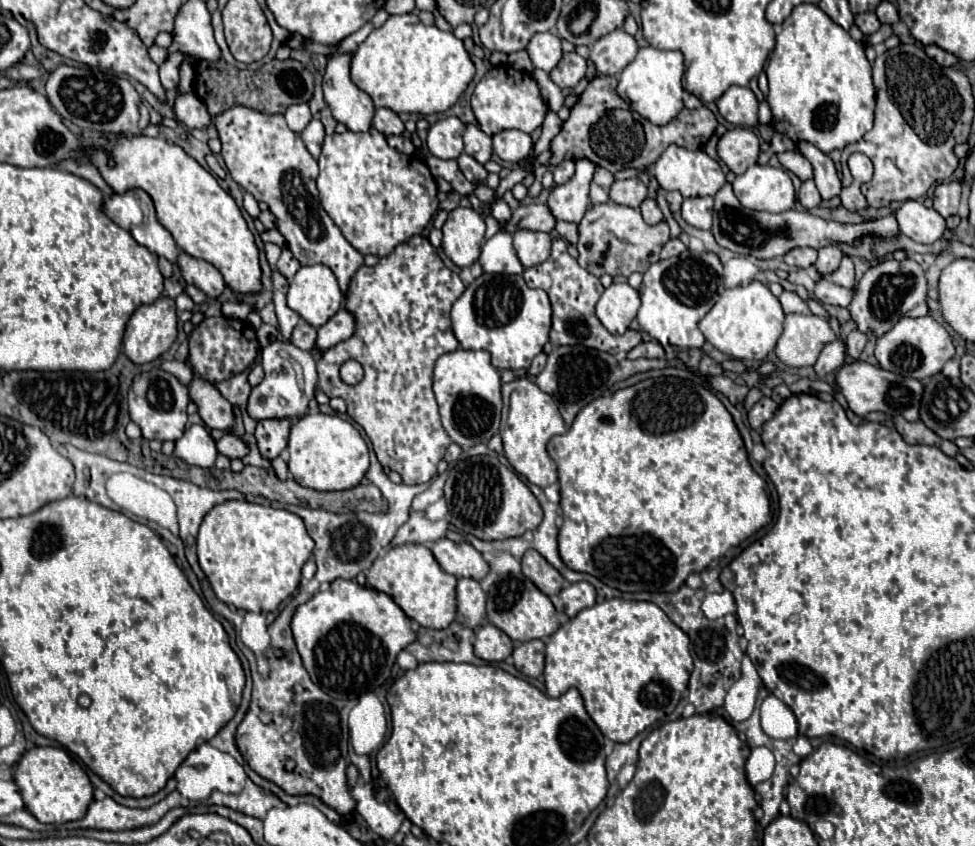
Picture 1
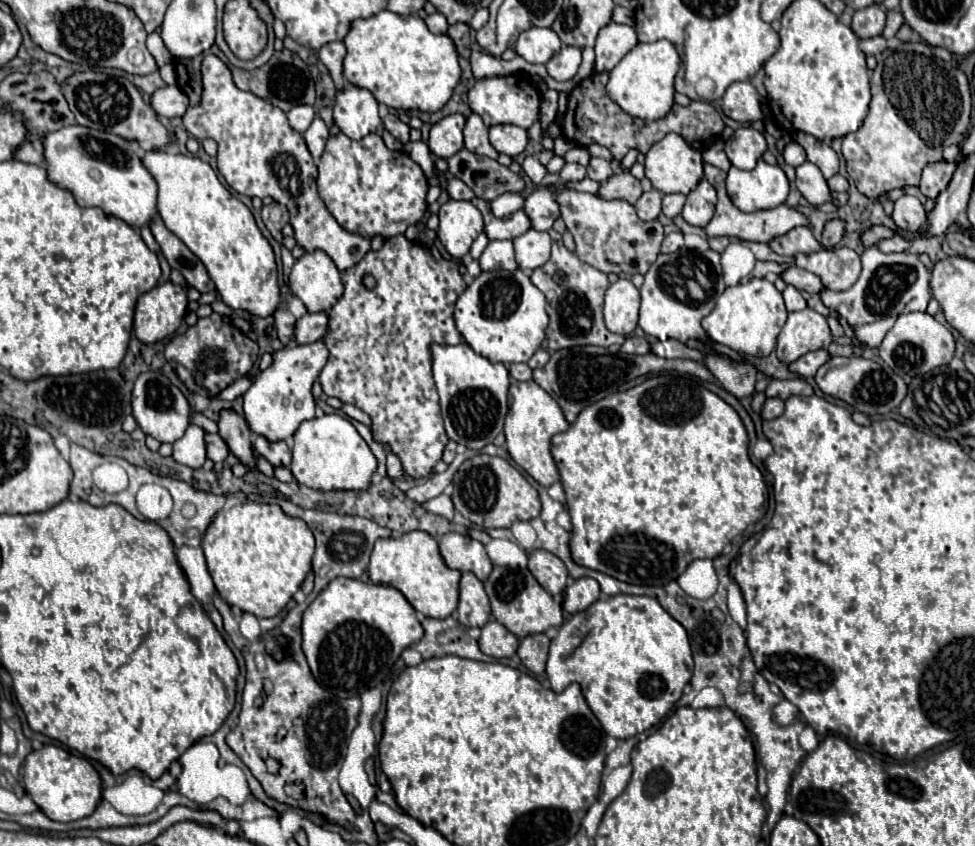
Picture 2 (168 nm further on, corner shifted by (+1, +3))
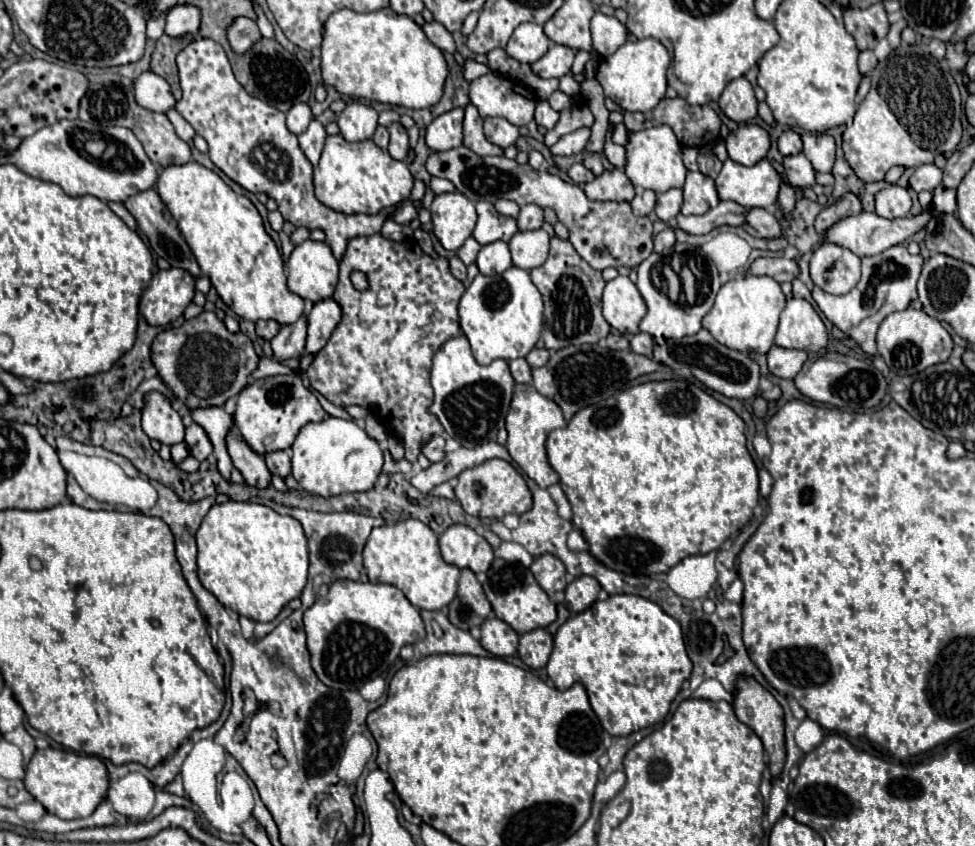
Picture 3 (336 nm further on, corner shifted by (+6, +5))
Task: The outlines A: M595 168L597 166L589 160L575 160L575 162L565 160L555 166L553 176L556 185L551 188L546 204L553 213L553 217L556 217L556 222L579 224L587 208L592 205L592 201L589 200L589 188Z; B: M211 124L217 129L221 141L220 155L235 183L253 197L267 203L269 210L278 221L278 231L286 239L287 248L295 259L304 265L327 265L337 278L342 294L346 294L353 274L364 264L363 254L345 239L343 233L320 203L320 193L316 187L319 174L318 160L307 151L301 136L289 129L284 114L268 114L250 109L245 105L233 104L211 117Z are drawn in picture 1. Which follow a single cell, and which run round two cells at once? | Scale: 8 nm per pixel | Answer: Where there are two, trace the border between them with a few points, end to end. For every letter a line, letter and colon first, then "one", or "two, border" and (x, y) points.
A: two, border (575, 162), (572, 176), (561, 184), (556, 184)
B: one

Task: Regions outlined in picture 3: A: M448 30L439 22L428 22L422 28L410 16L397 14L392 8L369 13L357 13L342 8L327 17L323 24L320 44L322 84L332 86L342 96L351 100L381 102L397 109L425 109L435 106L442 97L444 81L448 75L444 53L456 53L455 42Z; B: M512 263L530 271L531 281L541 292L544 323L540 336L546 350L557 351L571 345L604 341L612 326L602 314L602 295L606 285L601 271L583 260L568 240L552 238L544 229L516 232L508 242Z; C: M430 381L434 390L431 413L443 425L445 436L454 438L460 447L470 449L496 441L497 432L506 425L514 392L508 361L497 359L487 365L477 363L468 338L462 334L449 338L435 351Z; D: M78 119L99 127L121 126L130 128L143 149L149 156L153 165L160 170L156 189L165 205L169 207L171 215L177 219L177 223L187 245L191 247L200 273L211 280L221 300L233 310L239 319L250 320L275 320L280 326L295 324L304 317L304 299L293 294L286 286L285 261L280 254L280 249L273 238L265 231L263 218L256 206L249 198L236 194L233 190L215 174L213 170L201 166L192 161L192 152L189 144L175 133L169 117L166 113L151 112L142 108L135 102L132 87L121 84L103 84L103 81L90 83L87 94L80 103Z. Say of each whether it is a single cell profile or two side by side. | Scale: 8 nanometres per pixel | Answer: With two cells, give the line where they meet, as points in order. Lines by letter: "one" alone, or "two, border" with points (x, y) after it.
A: two, border (422, 28), (424, 34), (444, 52)
B: two, border (550, 238), (546, 259), (541, 265), (529, 270)
C: one
D: two, border (192, 161), (188, 161), (183, 165), (169, 165), (160, 170)

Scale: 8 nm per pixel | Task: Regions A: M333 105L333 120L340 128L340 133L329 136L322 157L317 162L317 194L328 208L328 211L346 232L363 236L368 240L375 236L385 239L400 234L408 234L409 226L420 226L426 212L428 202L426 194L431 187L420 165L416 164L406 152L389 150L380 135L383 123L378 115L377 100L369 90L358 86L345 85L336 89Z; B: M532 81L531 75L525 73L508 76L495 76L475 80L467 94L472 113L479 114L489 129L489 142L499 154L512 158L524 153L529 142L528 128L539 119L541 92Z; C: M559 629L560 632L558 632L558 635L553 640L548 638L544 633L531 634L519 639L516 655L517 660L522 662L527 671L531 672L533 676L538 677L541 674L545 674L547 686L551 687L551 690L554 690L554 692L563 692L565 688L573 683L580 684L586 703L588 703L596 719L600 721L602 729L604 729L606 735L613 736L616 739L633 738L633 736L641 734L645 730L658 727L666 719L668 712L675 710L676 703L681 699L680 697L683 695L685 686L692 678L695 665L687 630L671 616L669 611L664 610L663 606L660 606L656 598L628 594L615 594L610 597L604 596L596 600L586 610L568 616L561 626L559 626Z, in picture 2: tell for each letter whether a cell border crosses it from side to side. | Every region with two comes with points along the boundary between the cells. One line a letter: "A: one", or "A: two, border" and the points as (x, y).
A: two, border (340, 132), (342, 131), (352, 139), (360, 139), (371, 131), (379, 132)
B: two, border (489, 129), (499, 123), (513, 123), (526, 130)
C: two, border (551, 640), (548, 645), (544, 673)

